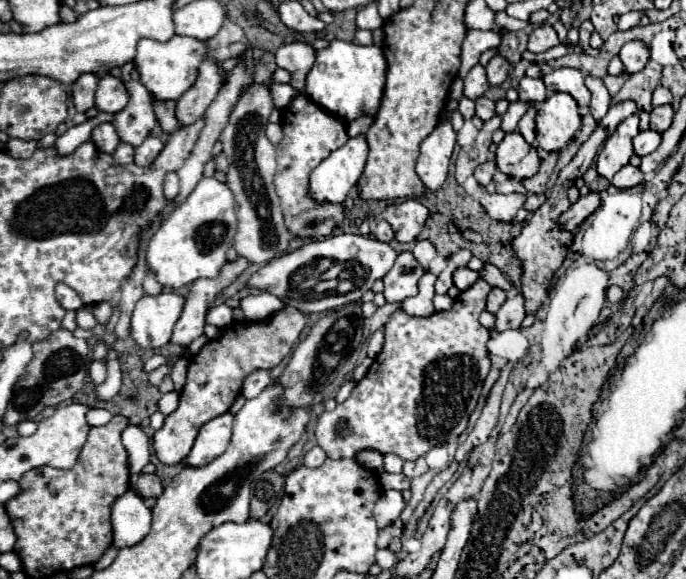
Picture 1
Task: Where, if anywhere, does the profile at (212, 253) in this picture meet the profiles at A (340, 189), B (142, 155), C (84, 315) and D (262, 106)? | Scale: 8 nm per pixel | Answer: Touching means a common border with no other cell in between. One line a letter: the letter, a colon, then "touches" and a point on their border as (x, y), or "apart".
A: apart
B: apart
C: apart
D: touches (235, 211)

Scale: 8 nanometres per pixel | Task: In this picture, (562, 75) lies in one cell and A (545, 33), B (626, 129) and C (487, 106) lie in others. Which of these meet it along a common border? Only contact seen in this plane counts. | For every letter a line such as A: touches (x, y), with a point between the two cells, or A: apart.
A: apart
B: apart
C: apart

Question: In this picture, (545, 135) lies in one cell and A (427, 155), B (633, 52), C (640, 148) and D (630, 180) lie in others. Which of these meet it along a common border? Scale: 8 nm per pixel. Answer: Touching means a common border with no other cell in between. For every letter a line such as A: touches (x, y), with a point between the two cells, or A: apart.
A: apart
B: apart
C: apart
D: apart

